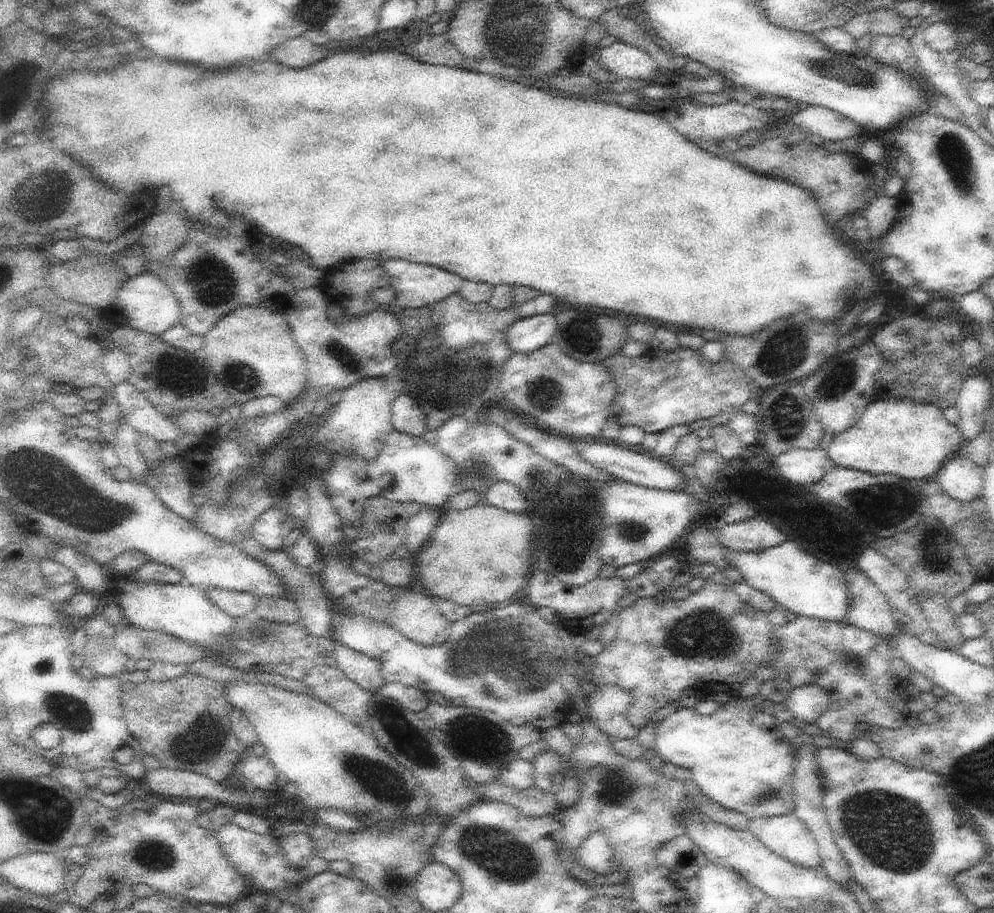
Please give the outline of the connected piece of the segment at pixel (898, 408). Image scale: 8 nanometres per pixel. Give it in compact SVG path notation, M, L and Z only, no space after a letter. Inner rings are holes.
M888 397L887 399L874 399L864 411L864 414L860 417L860 420L851 426L848 430L842 431L840 434L837 434L832 439L829 447L826 449L828 456L841 467L848 467L851 469L858 469L873 475L883 475L883 474L893 474L903 479L912 479L917 478L922 480L922 478L934 478L938 475L939 470L951 459L954 454L960 449L960 444L962 444L963 436L961 430L953 424L948 423L946 418L944 418L943 410L935 404L932 403L919 403L917 400L914 400L910 397L896 398Z

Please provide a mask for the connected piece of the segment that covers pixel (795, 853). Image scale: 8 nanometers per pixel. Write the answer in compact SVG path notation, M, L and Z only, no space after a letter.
M794 813L750 819L749 829L778 856L802 868L823 870L815 836Z

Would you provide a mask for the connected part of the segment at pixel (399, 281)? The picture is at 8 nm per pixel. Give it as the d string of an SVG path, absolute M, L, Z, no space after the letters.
M385 259L382 261L384 270L390 275L390 285L397 290L396 304L402 309L421 309L422 307L436 305L445 301L449 296L461 291L463 278L449 270L436 265L425 265L412 261L398 259Z

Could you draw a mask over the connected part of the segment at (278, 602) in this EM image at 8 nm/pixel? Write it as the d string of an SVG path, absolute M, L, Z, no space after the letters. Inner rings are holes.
M283 596L258 597L255 611L259 617L280 624L290 624L301 618L298 605L292 599Z

